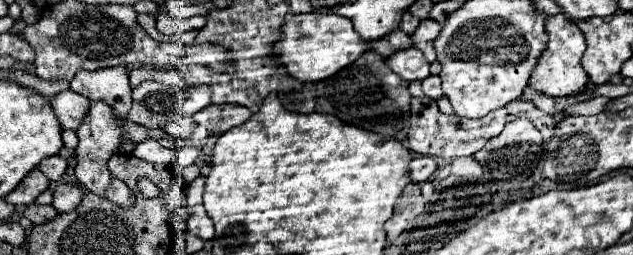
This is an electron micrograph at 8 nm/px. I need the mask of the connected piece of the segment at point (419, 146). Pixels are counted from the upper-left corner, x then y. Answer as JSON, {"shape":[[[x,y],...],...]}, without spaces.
{"shape":[[[422,96],[422,98],[412,98],[412,110],[410,110],[410,130],[408,130],[408,148],[418,154],[426,156],[442,156],[442,158],[458,158],[458,156],[472,156],[482,148],[482,144],[498,136],[502,132],[504,124],[508,122],[508,108],[498,108],[496,112],[486,114],[484,118],[476,120],[466,120],[460,118],[458,114],[444,114],[440,112],[436,100]]]}

